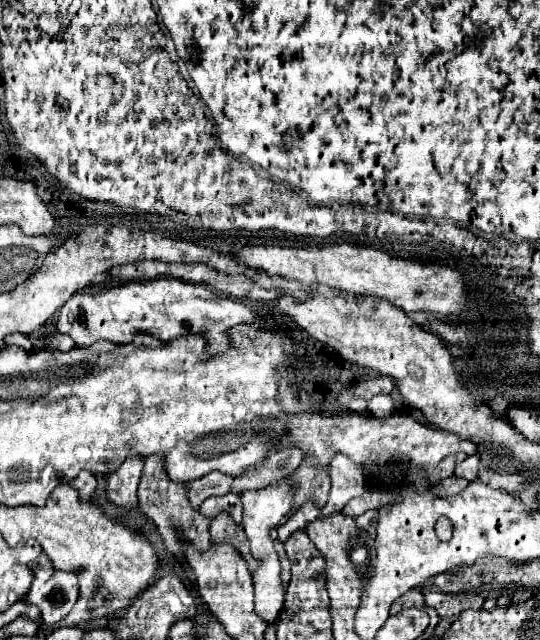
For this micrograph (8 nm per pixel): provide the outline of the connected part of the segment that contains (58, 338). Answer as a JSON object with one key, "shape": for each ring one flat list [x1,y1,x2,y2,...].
{"shape":[[55,332,55,334,53,334,53,338,51,338,51,342,47,344,47,348,49,348,49,350,61,350,61,352,71,350,71,348,75,348,75,346,77,346,77,344,73,344,73,340,71,340,69,336,59,334,59,332]]}

